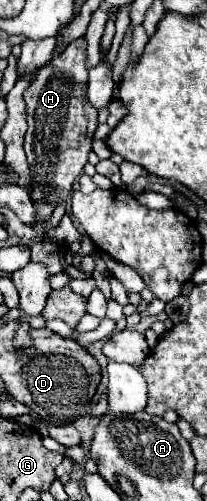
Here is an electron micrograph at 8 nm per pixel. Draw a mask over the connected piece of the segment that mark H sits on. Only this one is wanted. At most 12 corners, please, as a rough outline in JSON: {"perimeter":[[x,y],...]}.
{"perimeter":[[86,39],[24,91],[32,199],[66,199],[92,151]]}

